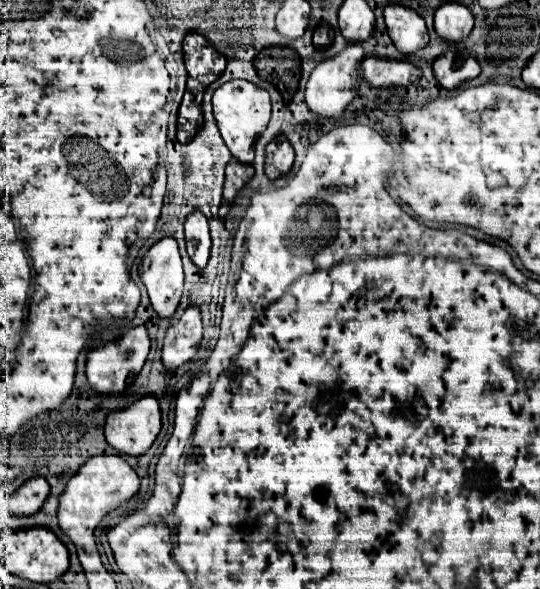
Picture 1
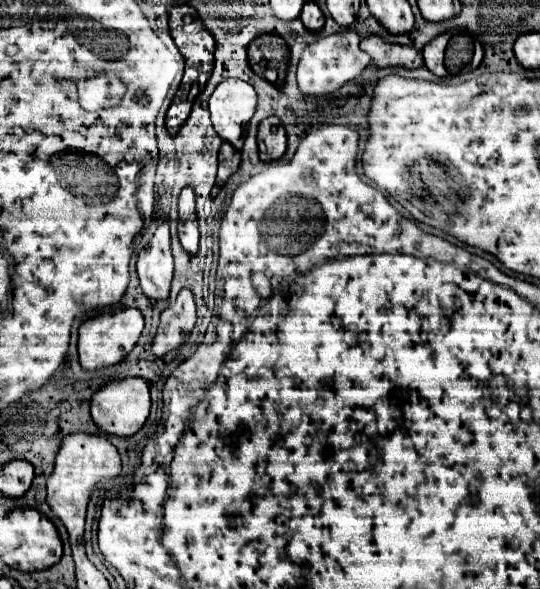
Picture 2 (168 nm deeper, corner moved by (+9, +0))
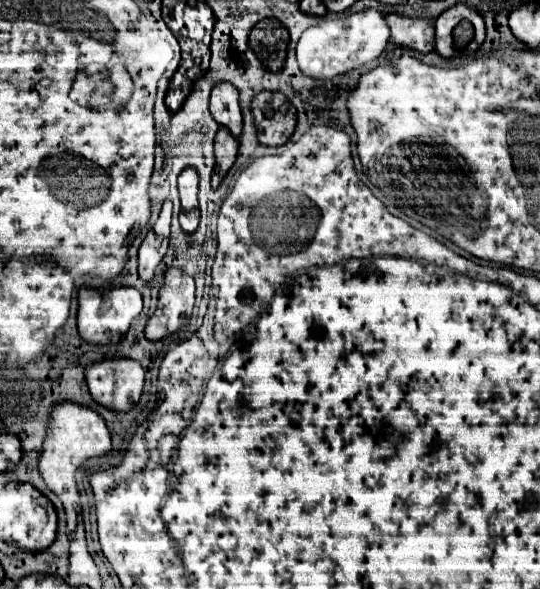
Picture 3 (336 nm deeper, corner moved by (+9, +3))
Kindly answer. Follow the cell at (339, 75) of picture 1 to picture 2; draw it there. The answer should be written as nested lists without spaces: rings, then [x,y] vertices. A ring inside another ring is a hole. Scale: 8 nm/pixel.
[[[354,30],[320,38],[306,46],[298,64],[298,88],[306,96],[322,96],[340,90],[346,82],[354,80],[370,64],[370,56],[358,48],[360,38]]]

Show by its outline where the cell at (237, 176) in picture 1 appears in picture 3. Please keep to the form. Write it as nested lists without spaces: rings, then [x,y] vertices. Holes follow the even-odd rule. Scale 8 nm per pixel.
[[[220,127],[214,137],[214,157],[216,157],[216,169],[220,175],[226,175],[228,169],[234,165],[238,153],[238,141],[228,133],[228,129]]]

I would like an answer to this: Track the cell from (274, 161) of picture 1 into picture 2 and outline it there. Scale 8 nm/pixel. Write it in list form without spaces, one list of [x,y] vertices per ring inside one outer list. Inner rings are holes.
[[[270,116],[258,126],[258,150],[262,162],[280,160],[286,152],[286,132],[276,116]]]

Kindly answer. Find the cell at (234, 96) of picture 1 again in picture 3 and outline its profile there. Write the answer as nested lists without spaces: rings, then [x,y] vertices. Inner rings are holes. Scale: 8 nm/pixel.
[[[220,81],[214,85],[212,95],[210,95],[210,113],[220,125],[228,127],[234,137],[240,135],[242,111],[240,111],[240,103],[238,103],[238,91],[232,83]]]

